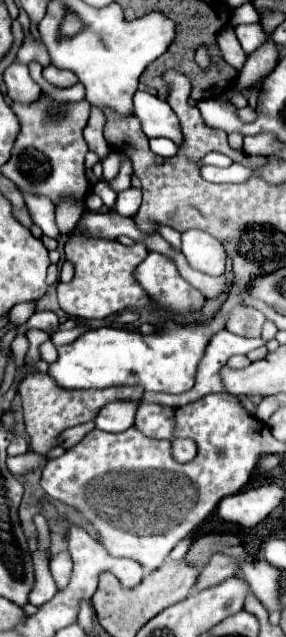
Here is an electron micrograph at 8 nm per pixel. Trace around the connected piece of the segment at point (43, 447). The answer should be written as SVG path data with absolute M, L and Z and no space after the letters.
M31 371L25 375L25 379L19 383L19 395L23 399L23 417L25 417L25 429L31 437L31 447L35 453L47 453L57 443L55 439L59 433L67 427L93 421L97 411L115 399L139 399L141 387L113 387L105 391L61 391L45 373Z

